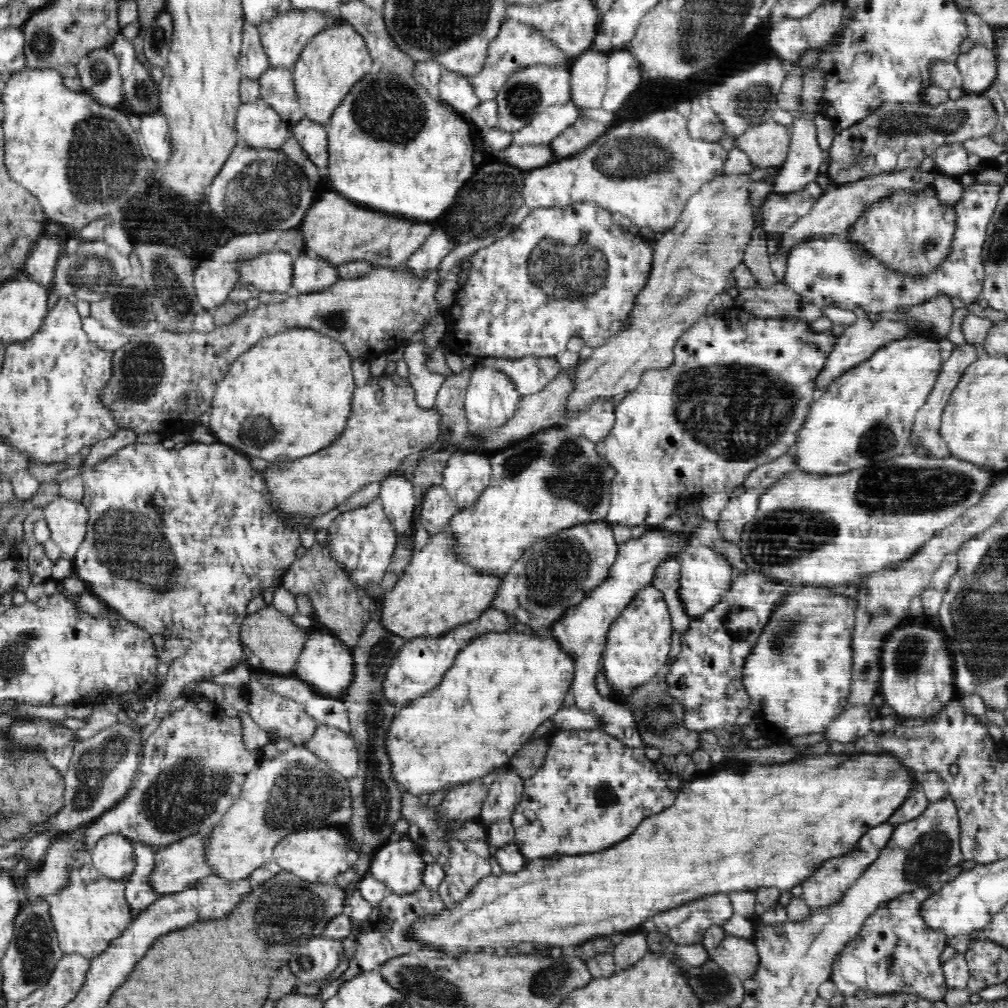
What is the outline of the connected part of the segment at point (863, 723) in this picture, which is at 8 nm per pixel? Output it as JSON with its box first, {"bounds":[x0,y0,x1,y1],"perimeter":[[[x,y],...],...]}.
{"bounds":[825,705,872,742],"perimeter":[[[850,705],[825,732],[826,739],[838,742],[852,742],[871,731],[870,708],[872,705]]]}

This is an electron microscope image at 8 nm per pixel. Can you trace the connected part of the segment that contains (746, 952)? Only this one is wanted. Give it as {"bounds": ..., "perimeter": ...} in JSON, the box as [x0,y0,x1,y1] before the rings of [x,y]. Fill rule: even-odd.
{"bounds":[711,935,760,982],"perimeter":[[[726,935],[722,942],[711,951],[711,960],[722,971],[734,975],[744,982],[757,973],[760,955],[757,944],[753,939]]]}

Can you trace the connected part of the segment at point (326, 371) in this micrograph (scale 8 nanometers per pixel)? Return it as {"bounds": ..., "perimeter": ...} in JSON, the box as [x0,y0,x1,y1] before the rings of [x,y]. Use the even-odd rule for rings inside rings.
{"bounds":[209,325,357,463],"perimeter":[[[294,325],[263,336],[232,362],[218,383],[211,408],[209,427],[217,442],[230,445],[248,457],[258,456],[270,463],[300,458],[327,448],[344,432],[357,384],[351,367],[353,358],[340,341],[315,328]]]}

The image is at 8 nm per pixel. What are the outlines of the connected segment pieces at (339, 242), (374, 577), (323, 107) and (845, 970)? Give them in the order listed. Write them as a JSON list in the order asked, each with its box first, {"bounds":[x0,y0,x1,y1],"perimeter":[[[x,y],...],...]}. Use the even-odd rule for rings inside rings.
[{"bounds":[297,192,433,269],"perimeter":[[[332,192],[322,194],[322,198],[311,206],[297,230],[304,238],[306,251],[332,265],[358,260],[366,261],[374,269],[407,264],[428,236],[433,234],[433,228],[428,224],[368,212]]]},{"bounds":[324,497,396,590],"perimeter":[[[381,497],[373,498],[365,507],[340,512],[324,530],[328,555],[344,571],[350,585],[362,590],[378,586],[396,550],[396,533],[386,518]]]},{"bounds":[291,17,373,125],"perimeter":[[[329,17],[328,24],[320,28],[298,54],[291,69],[295,91],[305,116],[326,125],[332,110],[348,94],[354,84],[366,76],[372,68],[373,58],[365,38],[346,20]]]},{"bounds":[831,887,947,1002],"perimeter":[[[928,887],[916,889],[907,895],[900,895],[890,903],[884,903],[868,918],[868,922],[864,924],[854,940],[851,940],[840,954],[837,954],[832,964],[831,981],[836,991],[838,990],[846,1000],[855,1002],[856,992],[860,990],[868,996],[905,993],[921,996],[930,1002],[943,1000],[947,990],[939,958],[944,950],[944,940],[947,938],[940,932],[928,930],[928,927],[921,923],[920,916],[916,914],[916,906],[920,904],[920,900],[924,900],[931,892]]]}]

